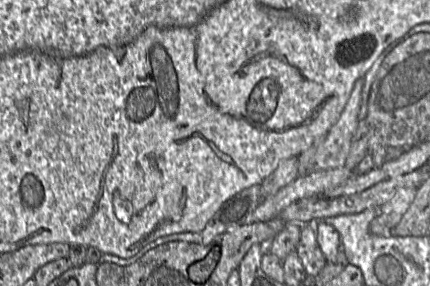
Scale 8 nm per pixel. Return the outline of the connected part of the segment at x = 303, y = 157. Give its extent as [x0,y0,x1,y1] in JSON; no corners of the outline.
[298,77,364,175]

